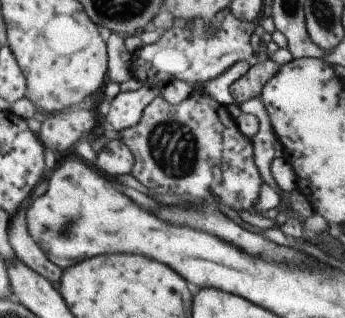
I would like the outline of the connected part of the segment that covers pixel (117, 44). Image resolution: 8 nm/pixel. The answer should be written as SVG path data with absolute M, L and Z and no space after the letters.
M111 32L106 41L107 81L125 82L132 76L131 60L133 55L125 50L124 38L116 32Z

